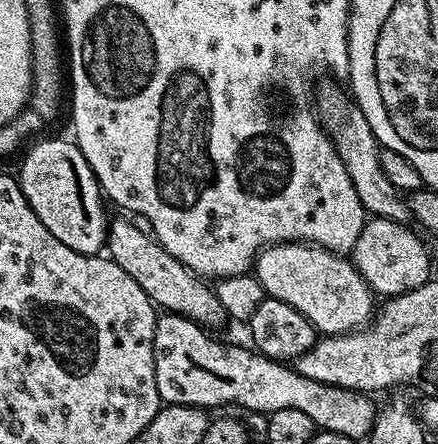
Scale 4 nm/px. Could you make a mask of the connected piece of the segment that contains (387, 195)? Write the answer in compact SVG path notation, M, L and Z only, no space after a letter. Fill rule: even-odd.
M324 86L321 90L319 87L315 91L314 109L320 119L320 125L331 138L334 148L354 184L354 192L358 192L358 200L362 200L362 208L365 212L374 218L407 223L410 218L408 203L402 197L401 191L396 190L394 184L390 184L390 180L386 180L386 172L382 172L380 160L382 147L376 141L374 132L368 121L364 119L364 115L354 112L350 105L349 95L344 94L336 86ZM348 102L350 107L348 107Z

